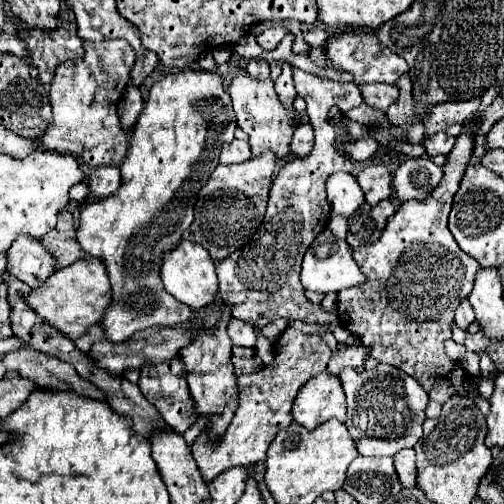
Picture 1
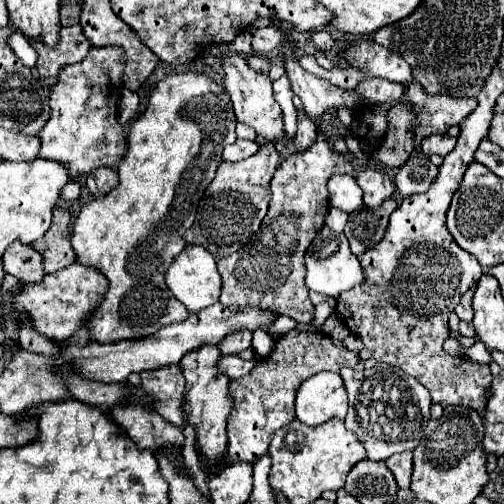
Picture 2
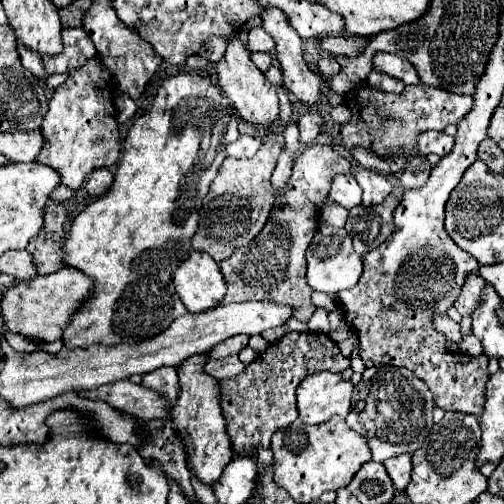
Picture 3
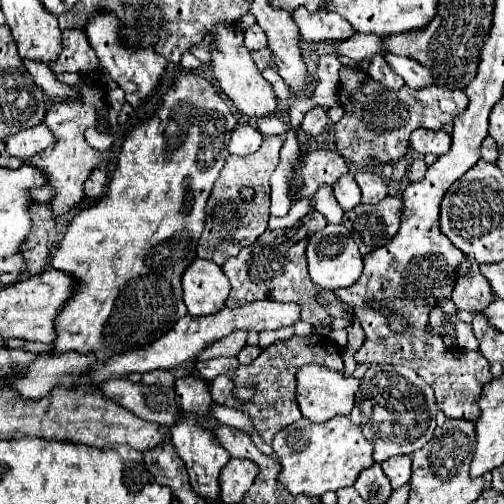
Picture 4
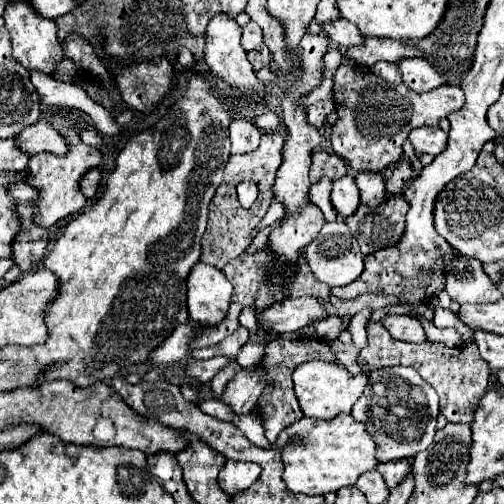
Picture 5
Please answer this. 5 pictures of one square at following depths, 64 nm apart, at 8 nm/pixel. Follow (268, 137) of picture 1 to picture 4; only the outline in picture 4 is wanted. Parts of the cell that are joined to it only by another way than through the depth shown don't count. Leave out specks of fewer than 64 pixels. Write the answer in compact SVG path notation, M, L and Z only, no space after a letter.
M216 26L214 32L218 48L212 52L212 70L224 94L236 104L236 108L248 118L264 118L276 112L276 94L270 82L266 82L256 68L250 50L244 46L244 36L236 26Z

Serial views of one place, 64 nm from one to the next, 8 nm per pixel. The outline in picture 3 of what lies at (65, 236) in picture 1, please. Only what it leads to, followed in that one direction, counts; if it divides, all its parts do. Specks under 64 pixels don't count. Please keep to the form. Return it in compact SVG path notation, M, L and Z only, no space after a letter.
M60 204L46 206L46 222L40 236L32 238L28 252L34 256L40 274L52 274L64 266L64 226L68 222L66 208Z

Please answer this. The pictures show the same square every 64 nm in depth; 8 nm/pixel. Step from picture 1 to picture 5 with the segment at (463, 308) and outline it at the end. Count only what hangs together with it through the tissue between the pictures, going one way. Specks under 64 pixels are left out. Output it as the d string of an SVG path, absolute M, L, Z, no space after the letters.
M470 256L446 260L446 292L458 304L488 304L500 300L498 288L484 274L482 262Z

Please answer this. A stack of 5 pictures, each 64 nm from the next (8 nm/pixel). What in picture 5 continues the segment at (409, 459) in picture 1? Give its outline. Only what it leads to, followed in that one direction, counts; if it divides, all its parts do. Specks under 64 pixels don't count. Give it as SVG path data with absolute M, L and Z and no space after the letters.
M392 460L392 462L378 464L376 470L384 476L388 488L396 488L396 484L400 484L404 480L404 476L408 476L410 462L408 460Z

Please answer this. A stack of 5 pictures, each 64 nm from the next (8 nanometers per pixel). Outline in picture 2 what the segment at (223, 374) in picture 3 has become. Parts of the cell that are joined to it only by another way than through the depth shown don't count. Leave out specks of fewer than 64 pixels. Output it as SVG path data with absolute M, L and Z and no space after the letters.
M224 356L220 362L218 362L218 368L230 376L230 378L240 378L240 376L246 376L250 374L250 370L256 366L256 360L242 360L238 356Z

